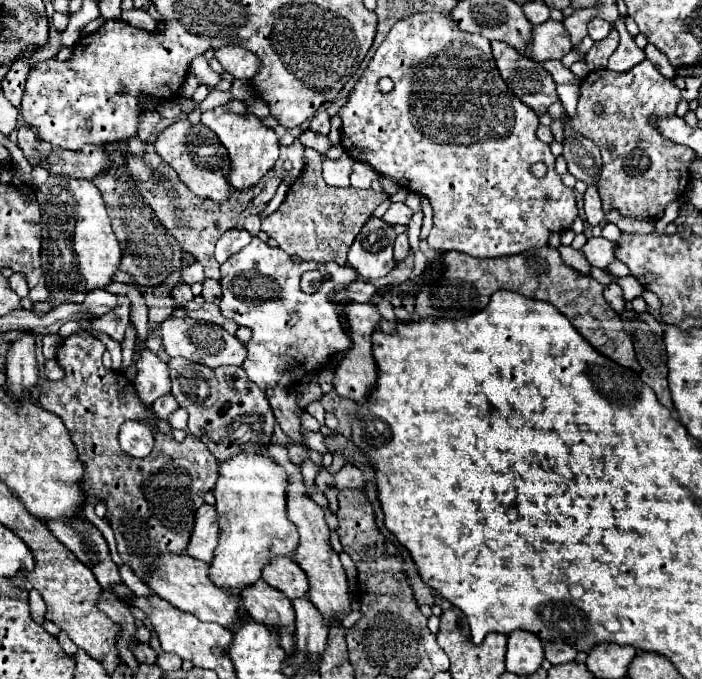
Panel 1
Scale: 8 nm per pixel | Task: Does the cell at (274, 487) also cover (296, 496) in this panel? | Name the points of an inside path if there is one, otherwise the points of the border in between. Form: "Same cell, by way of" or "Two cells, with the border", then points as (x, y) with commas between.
Two cells, with the border (268, 455), (275, 464), (279, 464), (285, 470), (287, 475), (287, 516), (299, 531), (299, 547), (293, 559)

